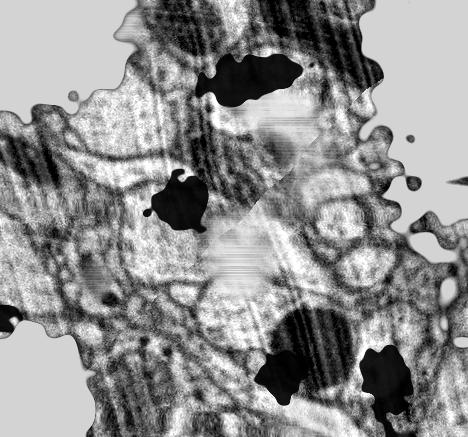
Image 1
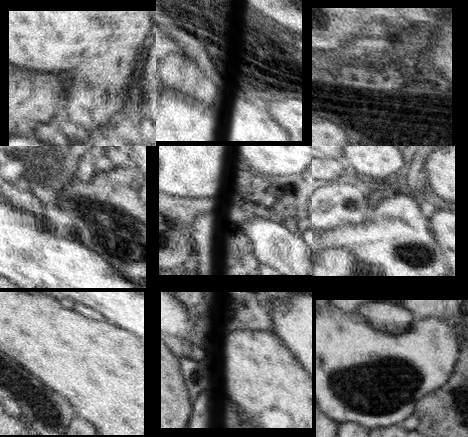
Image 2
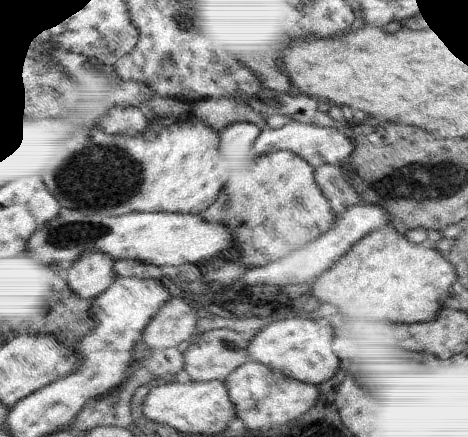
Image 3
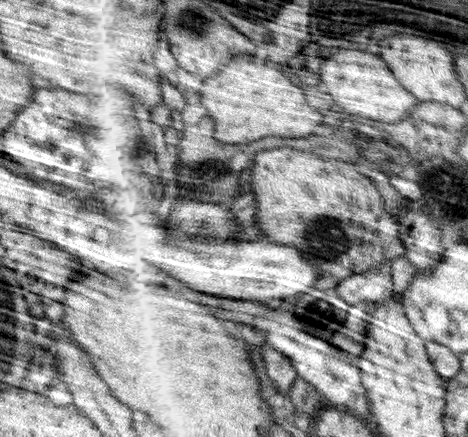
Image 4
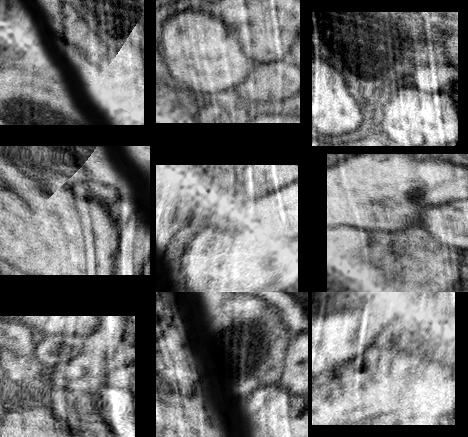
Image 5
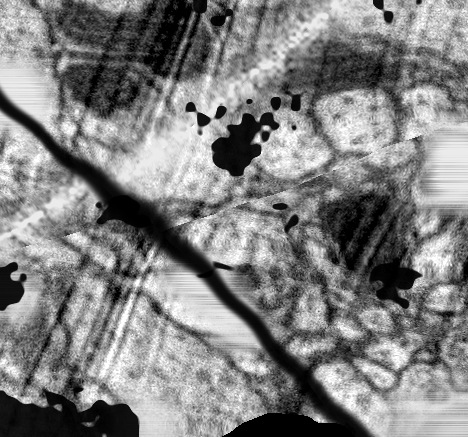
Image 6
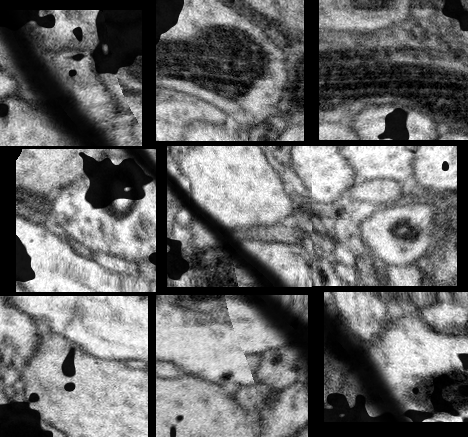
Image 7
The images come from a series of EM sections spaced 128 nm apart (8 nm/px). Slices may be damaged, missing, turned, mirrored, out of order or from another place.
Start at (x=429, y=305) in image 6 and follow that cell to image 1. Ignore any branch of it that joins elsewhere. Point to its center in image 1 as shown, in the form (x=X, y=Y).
(x=363, y=267)

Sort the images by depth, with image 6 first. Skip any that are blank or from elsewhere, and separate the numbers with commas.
6, 4, 7, 2, 5, 3, 1

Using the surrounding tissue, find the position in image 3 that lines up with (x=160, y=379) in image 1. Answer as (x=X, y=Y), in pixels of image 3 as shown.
(x=191, y=35)

